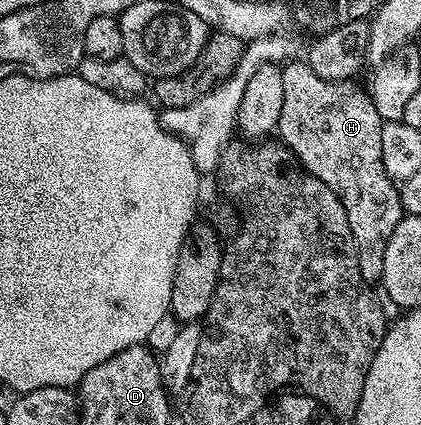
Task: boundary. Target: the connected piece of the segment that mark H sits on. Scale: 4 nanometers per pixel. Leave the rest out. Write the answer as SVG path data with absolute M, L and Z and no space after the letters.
M289 61L281 67L283 73L283 113L279 113L279 125L276 134L279 136L280 142L284 143L292 151L294 160L308 174L314 175L319 181L323 181L323 185L327 185L327 189L331 189L335 193L335 197L339 197L339 201L347 213L347 221L351 225L351 233L357 246L359 273L363 273L366 283L370 285L376 284L383 273L383 253L387 253L387 241L391 241L391 233L395 233L395 225L399 225L399 221L403 218L401 193L398 184L390 179L389 174L383 169L383 161L381 160L381 124L383 120L379 117L379 113L375 113L373 98L369 95L368 90L352 87L354 84L349 81L332 83L323 77L319 77L319 73L315 73L315 69L311 69L311 65L307 61L297 62Z

